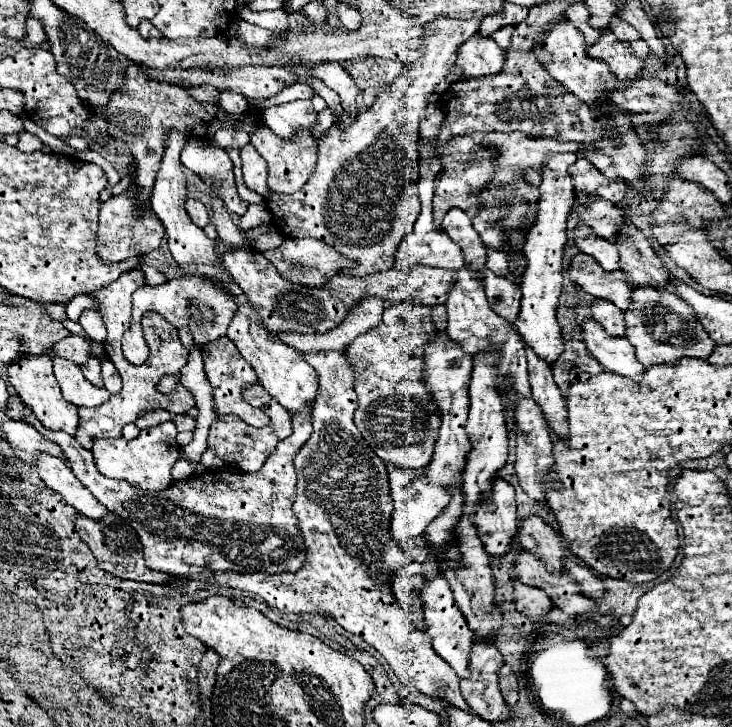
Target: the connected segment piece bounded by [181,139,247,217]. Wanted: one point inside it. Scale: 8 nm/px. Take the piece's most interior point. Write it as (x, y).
(213, 163)

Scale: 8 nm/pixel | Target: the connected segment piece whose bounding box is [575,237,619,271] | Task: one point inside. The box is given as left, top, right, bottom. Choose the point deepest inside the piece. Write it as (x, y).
(603, 251)

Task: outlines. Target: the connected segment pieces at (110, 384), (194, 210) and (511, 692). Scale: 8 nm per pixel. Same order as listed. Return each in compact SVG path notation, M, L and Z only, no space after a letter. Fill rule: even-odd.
M105 359L103 365L101 365L101 377L103 377L103 385L107 387L107 391L113 391L113 393L119 391L119 387L121 387L121 377L119 377L115 365L113 365L109 359Z
M187 199L187 201L185 201L185 209L187 209L191 221L193 221L197 227L203 229L203 227L209 223L207 209L205 209L205 205L203 205L201 201L197 201L197 199Z
M503 665L499 671L499 687L501 687L505 703L515 705L517 703L517 677L507 665Z

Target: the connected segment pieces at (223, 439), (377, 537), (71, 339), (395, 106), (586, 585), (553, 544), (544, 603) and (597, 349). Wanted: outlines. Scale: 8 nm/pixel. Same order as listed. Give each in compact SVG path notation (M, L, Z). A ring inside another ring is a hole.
M255 385L255 387L249 387L245 391L245 397L247 401L261 409L263 413L269 415L271 423L267 427L253 428L242 421L238 416L228 414L219 416L215 425L211 425L209 429L209 449L229 467L237 467L241 471L259 471L259 467L263 467L265 459L275 451L277 443L285 437L291 435L291 415L287 415L287 411L261 387L261 385Z
M311 351L301 353L303 359L319 373L319 395L313 403L313 435L309 441L301 447L301 453L295 457L297 467L297 493L293 501L293 513L299 519L303 543L307 549L307 559L303 567L297 573L283 573L283 575L239 575L239 573L219 573L215 579L191 579L191 581L179 581L171 587L181 587L187 593L193 593L197 589L207 589L213 585L219 587L235 587L249 591L253 595L259 595L269 605L289 611L289 613L321 613L325 617L335 619L343 629L349 633L355 633L363 641L367 641L371 647L375 647L385 661L391 665L395 675L403 685L413 685L421 693L443 699L453 703L459 709L467 709L465 699L459 691L459 677L439 655L435 655L431 647L431 639L427 635L421 635L411 619L409 613L403 611L397 603L397 599L389 593L389 581L391 573L405 567L409 559L405 553L393 543L389 535L389 519L393 511L393 499L389 493L389 475L385 463L367 447L365 439L361 437L359 429L353 423L353 411L357 409L357 395L355 395L355 369L349 363L349 357L345 351ZM443 681L447 689L435 689L435 683Z
M69 335L63 341L59 341L53 351L49 351L49 355L63 355L65 359L71 359L77 365L83 365L89 355L87 355L87 339L81 335Z
M377 97L375 105L365 113L357 115L357 121L339 127L333 125L323 137L319 137L319 161L317 169L311 173L309 181L303 185L301 191L293 195L279 195L269 193L267 189L267 164L263 157L255 151L253 145L241 147L243 159L243 177L245 185L257 193L261 193L267 201L275 217L275 227L285 233L287 237L313 237L317 241L327 243L337 253L345 255L347 259L355 261L355 267L339 271L343 277L367 277L371 273L387 271L395 263L395 251L403 237L415 225L419 215L419 197L417 197L417 183L419 183L419 153L417 153L417 139L419 139L419 121L423 119L425 111L419 107L419 97Z
M565 559L563 565L565 565L567 573L569 573L573 579L577 579L577 585L579 585L579 589L581 589L581 593L583 593L585 597L599 599L599 597L603 595L605 585L601 583L599 577L595 577L595 575L589 571L589 567L577 565L575 561L567 561L567 559Z
M527 515L525 519L521 519L519 529L517 529L513 539L523 549L535 553L537 559L549 571L553 571L553 573L563 571L563 565L559 565L565 559L561 539L559 539L557 531L551 525L547 525L541 517Z
M519 579L513 581L513 599L515 599L517 611L531 617L531 621L535 621L535 623L541 623L543 615L553 605L543 589L523 585L523 583L519 583Z
M583 319L581 337L587 345L587 351L599 361L605 371L629 377L633 381L641 381L641 373L645 367L635 357L635 347L625 337L613 337L595 319Z

